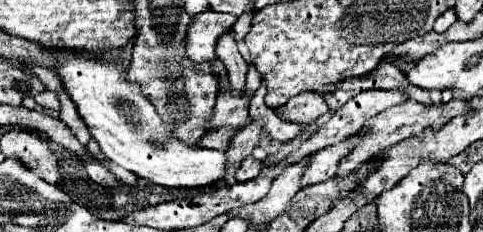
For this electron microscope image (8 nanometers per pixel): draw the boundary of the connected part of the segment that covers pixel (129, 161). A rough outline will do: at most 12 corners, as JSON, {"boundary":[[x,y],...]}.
{"boundary":[[71,55],[59,67],[111,163],[165,187],[223,179],[223,151],[189,147],[125,79]]}

